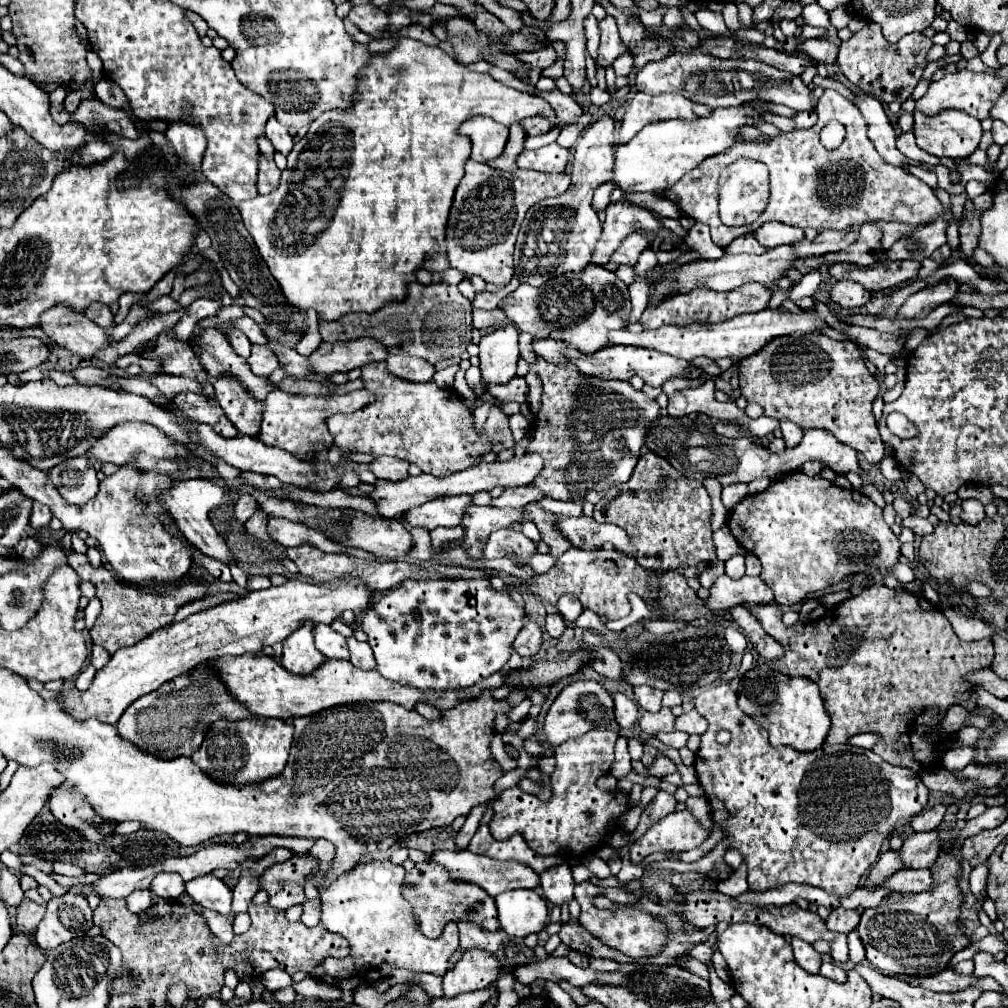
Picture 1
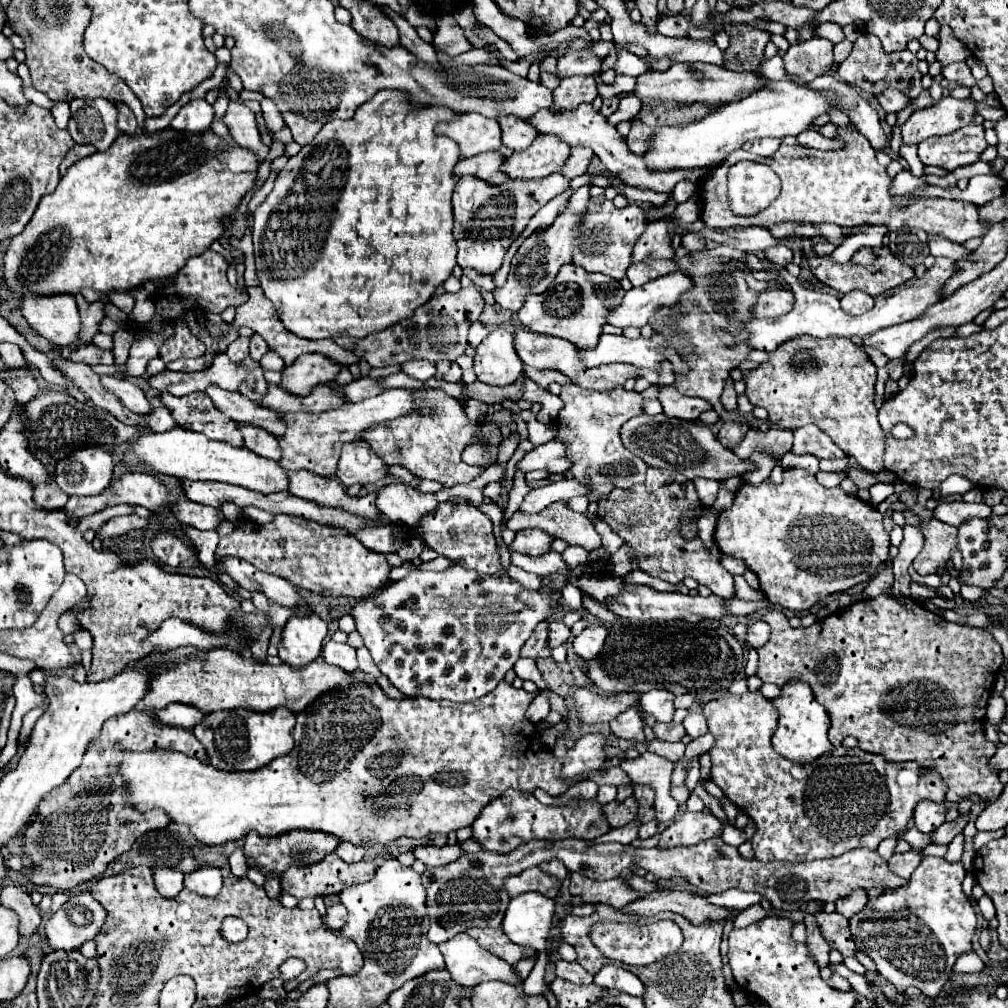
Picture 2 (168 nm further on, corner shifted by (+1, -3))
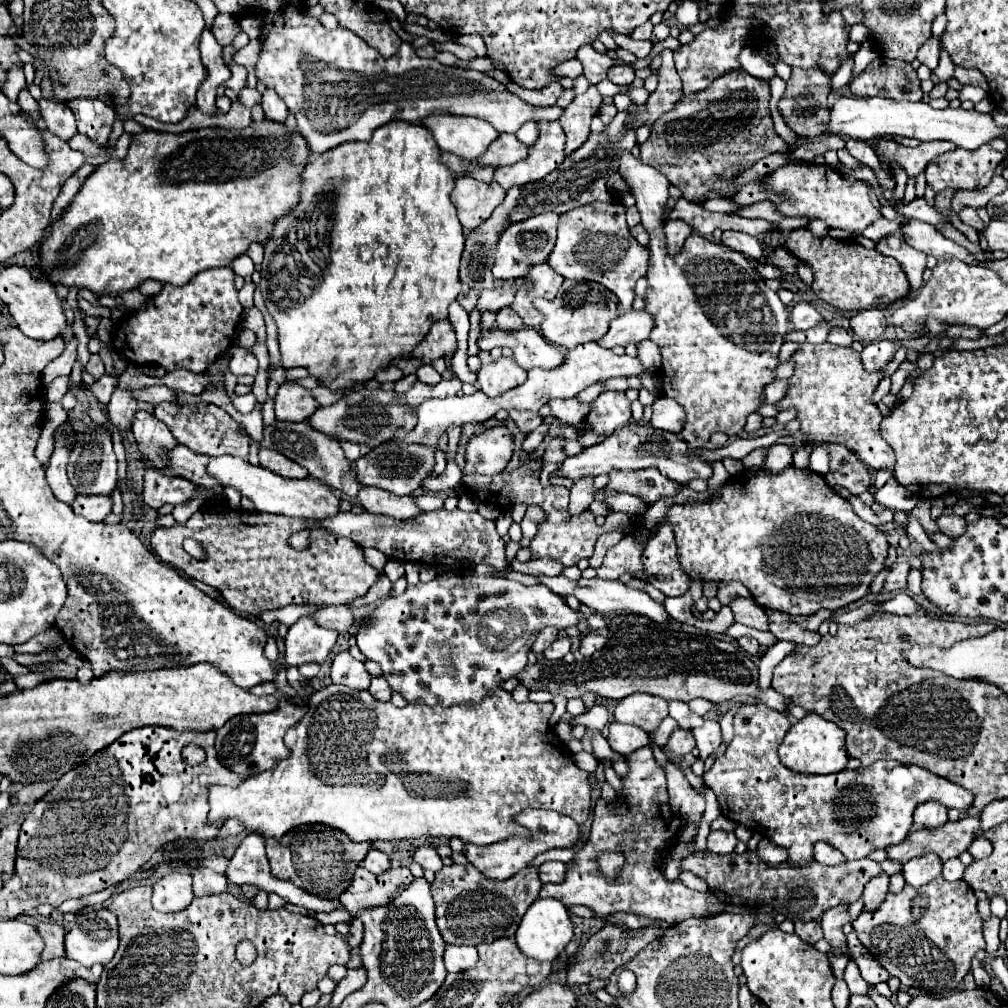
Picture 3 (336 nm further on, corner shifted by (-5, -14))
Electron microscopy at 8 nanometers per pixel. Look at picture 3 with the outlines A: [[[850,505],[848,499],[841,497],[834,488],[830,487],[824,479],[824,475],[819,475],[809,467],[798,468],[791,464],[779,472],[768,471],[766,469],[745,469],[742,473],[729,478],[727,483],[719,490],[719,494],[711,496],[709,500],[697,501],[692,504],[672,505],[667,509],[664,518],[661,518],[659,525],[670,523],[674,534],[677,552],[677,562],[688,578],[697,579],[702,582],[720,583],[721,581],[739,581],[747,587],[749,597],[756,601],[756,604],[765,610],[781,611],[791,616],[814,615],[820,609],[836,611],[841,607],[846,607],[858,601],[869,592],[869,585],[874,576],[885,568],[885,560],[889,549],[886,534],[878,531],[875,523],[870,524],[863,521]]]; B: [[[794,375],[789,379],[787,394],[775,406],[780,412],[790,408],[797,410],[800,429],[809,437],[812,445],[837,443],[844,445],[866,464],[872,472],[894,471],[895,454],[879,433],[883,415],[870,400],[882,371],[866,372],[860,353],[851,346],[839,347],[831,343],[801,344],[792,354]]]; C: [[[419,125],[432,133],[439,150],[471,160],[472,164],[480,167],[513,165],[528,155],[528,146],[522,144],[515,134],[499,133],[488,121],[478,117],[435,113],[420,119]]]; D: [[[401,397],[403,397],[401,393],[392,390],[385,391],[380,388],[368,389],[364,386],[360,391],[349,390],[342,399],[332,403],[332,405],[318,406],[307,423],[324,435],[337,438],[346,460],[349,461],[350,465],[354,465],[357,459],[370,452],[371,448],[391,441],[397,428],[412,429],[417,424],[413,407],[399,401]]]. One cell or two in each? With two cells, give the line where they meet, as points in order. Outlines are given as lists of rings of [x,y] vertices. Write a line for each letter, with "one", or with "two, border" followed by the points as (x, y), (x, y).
A: one
B: one
C: two, border (499, 133), (480, 157), (470, 159)
D: two, border (338, 440), (346, 439), (355, 443), (364, 443), (370, 448)

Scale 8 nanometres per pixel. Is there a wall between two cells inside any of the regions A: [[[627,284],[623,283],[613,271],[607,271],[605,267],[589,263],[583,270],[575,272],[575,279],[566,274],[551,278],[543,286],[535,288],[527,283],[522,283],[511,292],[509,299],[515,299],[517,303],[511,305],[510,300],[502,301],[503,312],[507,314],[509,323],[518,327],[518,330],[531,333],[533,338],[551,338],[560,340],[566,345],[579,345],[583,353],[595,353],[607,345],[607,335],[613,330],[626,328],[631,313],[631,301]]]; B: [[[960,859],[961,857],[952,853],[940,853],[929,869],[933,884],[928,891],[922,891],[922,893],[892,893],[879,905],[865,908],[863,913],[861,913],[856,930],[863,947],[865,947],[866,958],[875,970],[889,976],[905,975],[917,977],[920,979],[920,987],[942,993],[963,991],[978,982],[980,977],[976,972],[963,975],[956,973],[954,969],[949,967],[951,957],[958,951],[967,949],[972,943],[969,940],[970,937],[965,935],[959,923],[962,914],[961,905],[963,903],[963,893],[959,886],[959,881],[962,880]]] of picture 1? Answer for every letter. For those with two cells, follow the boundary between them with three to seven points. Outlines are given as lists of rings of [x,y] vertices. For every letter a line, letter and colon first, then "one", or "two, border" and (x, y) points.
A: one
B: two, border (948, 968), (933, 975), (921, 976), (919, 978)

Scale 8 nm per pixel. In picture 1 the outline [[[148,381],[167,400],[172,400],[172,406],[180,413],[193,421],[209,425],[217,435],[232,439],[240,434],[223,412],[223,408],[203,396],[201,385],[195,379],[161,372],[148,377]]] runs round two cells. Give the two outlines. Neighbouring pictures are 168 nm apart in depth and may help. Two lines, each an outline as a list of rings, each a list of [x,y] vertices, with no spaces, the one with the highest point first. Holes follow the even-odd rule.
[[[167,372],[148,377],[148,381],[155,385],[167,400],[172,400],[178,393],[202,393],[201,385],[195,379],[175,376]]]
[[[178,393],[172,398],[172,406],[193,421],[209,425],[221,437],[232,439],[240,434],[223,408],[215,401],[206,399],[202,393]]]

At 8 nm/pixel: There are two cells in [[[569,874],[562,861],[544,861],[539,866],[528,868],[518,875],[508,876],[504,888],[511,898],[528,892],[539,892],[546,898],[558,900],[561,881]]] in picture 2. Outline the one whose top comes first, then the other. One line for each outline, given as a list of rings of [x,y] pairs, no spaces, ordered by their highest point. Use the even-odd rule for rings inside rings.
[[[556,859],[542,862],[539,868],[544,871],[545,874],[557,878],[558,881],[563,881],[569,874],[569,870],[564,866],[564,863]]]
[[[539,866],[528,868],[518,875],[508,876],[504,880],[504,888],[511,898],[528,892],[539,892],[546,898],[558,900],[561,881],[554,876],[545,874]]]

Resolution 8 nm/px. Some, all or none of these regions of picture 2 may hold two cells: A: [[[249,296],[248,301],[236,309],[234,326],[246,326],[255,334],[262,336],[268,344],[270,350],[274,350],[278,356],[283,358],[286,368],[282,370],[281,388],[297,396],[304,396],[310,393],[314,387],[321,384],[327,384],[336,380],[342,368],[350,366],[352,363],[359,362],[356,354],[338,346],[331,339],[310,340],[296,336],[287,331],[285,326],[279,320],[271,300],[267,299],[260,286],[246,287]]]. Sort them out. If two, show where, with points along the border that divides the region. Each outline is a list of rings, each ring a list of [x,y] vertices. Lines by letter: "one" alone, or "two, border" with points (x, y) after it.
A: two, border (286, 365), (290, 365), (302, 353), (321, 352), (343, 366)

